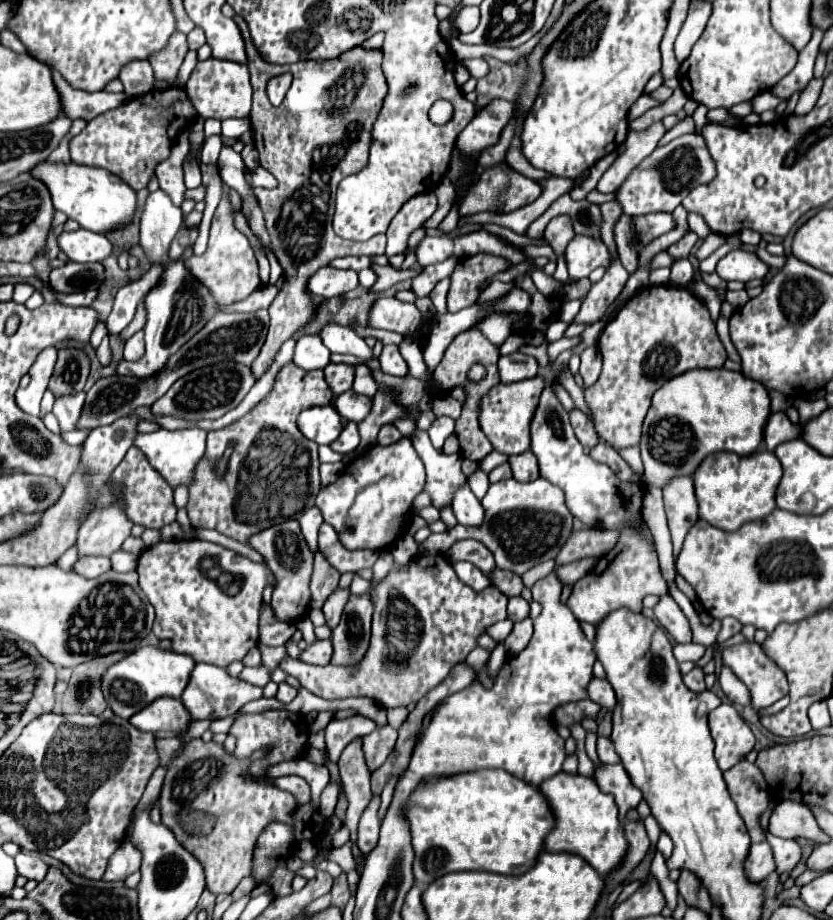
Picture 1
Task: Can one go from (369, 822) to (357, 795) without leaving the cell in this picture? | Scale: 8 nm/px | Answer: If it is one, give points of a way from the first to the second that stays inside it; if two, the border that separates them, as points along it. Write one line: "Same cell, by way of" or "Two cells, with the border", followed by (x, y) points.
Two cells, with the border (366, 856), (364, 853), (362, 853), (362, 851), (360, 850), (360, 848), (358, 848), (357, 845), (358, 825), (365, 809), (374, 802)

